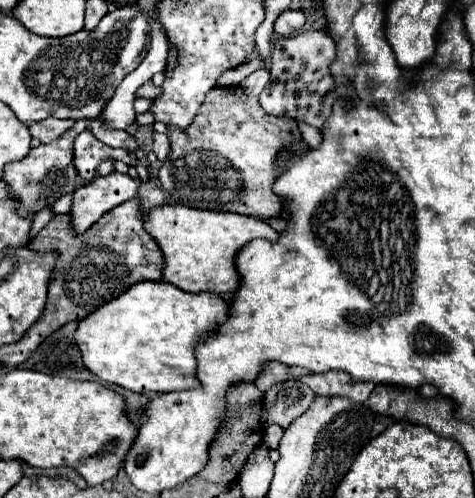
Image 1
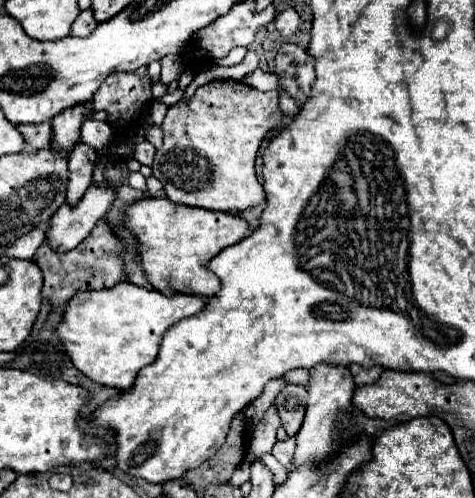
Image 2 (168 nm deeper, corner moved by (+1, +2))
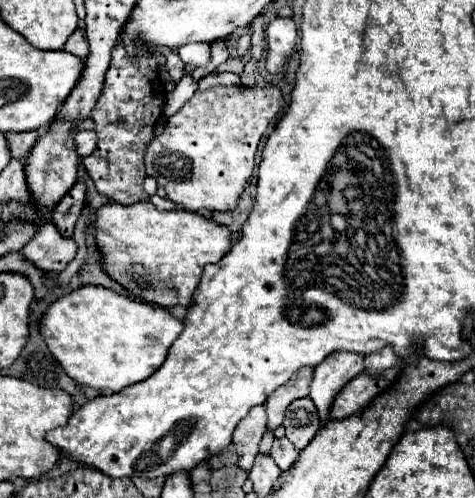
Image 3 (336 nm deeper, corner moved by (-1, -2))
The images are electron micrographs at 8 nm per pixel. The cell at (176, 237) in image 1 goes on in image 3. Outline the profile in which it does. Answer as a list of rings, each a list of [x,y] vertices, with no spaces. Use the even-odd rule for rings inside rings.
[[[110,201],[96,211],[94,229],[104,273],[134,297],[164,309],[174,305],[188,307],[204,267],[218,263],[232,247],[230,231],[218,227],[212,219],[186,209],[158,211],[150,201],[138,201],[130,207]]]

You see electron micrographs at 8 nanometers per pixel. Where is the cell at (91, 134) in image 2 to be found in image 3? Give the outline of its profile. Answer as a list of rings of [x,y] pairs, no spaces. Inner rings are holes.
[[[76,131],[74,133],[74,147],[80,157],[86,157],[94,151],[96,147],[96,135],[94,131]]]

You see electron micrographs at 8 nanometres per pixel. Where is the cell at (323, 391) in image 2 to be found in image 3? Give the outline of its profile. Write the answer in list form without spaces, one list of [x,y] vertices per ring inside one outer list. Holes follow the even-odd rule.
[[[336,351],[328,355],[324,363],[314,367],[314,379],[310,385],[310,399],[314,401],[322,423],[330,419],[330,405],[340,389],[364,371],[364,355],[350,351]]]

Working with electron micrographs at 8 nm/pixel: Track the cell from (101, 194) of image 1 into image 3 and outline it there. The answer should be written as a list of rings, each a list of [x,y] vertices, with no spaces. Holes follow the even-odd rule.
[[[48,221],[44,223],[44,227],[36,231],[34,239],[30,239],[30,243],[26,243],[26,247],[20,253],[40,271],[52,275],[64,271],[64,267],[74,259],[76,249],[78,247],[74,239],[60,237],[58,229]]]

